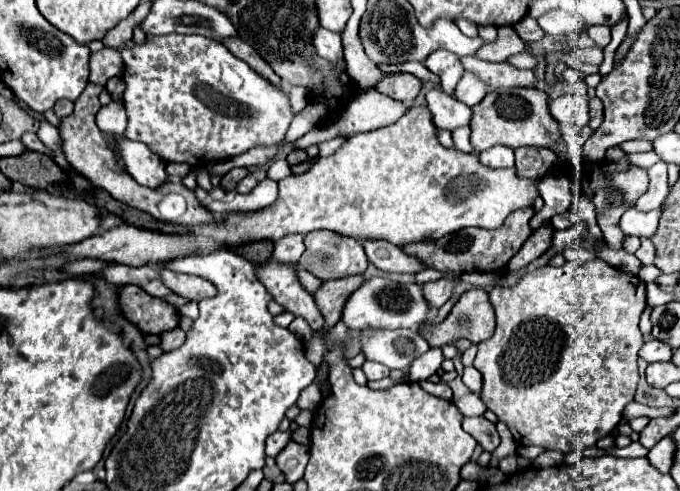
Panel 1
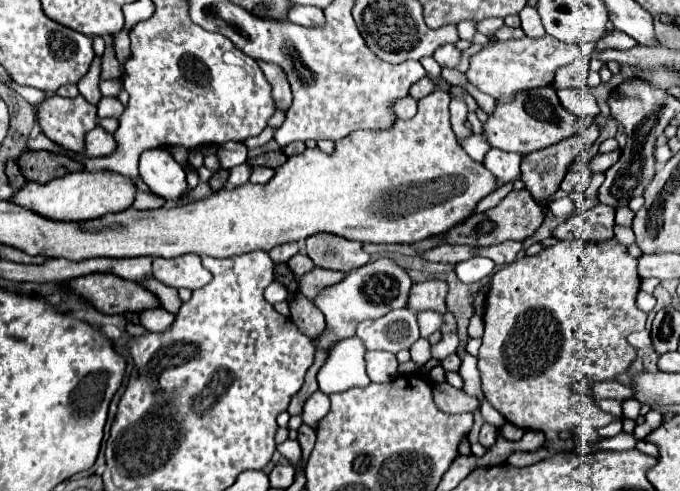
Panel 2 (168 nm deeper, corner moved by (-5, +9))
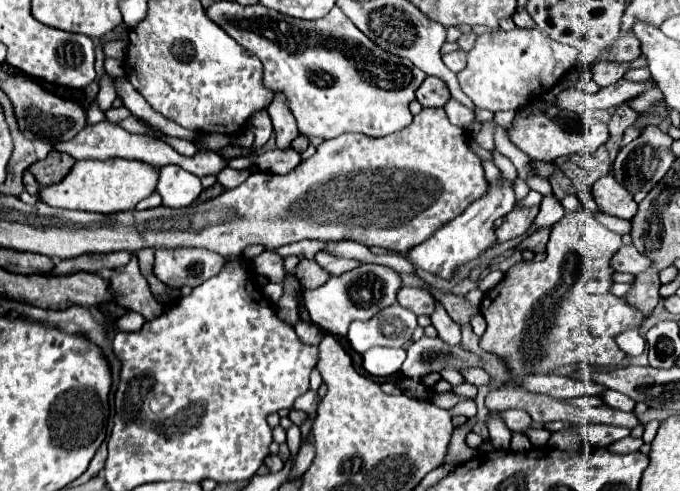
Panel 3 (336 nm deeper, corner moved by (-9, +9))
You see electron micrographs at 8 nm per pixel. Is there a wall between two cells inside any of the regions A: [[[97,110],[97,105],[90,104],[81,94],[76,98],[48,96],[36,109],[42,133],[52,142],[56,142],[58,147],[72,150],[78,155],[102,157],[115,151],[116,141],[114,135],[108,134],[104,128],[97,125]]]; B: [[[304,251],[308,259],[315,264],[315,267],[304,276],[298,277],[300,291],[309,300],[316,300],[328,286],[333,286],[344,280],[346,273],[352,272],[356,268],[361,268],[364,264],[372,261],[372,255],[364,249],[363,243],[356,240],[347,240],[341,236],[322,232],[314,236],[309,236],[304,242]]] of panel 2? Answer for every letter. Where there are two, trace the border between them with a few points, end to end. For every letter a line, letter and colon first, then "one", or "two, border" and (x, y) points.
A: two, border (98, 125), (84, 137), (85, 148), (81, 152), (82, 154)
B: two, border (315, 266), (330, 269), (345, 273)

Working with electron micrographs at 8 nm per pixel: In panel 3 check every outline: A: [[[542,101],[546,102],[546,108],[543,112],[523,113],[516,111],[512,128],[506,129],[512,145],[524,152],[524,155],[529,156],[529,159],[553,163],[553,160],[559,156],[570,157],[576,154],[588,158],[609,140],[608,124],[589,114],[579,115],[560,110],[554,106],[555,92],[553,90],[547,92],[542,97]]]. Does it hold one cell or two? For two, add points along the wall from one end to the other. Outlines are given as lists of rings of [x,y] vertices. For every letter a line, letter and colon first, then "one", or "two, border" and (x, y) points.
A: one

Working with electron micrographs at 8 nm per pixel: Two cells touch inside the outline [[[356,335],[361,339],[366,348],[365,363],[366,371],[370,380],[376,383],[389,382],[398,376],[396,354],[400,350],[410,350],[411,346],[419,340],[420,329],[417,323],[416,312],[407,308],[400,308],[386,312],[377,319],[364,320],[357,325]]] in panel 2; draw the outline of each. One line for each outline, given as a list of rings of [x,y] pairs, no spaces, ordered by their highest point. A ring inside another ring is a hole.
[[[400,308],[386,312],[377,319],[364,320],[357,325],[356,335],[368,350],[384,350],[397,354],[400,350],[410,350],[419,340],[420,329],[416,312]]]
[[[368,350],[364,359],[367,374],[373,382],[384,383],[397,378],[400,364],[396,354],[384,350]]]

